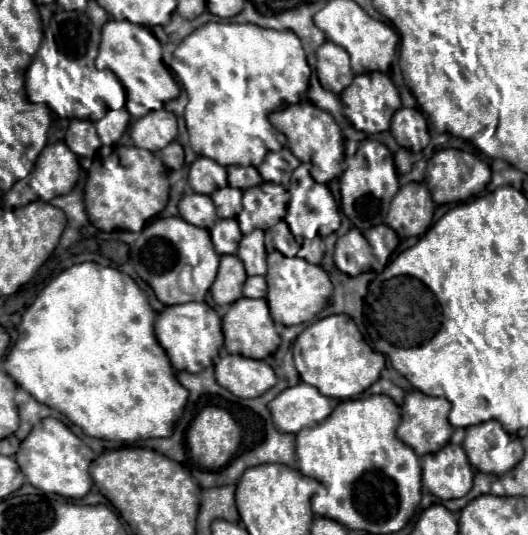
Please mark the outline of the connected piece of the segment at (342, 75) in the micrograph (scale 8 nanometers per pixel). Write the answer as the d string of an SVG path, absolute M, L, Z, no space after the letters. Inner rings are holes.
M324 42L316 50L316 58L316 72L320 84L330 92L340 94L354 78L348 52L334 42Z

